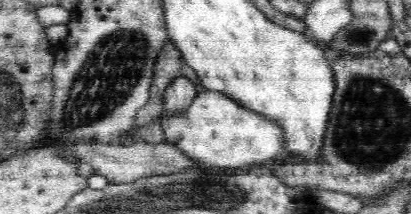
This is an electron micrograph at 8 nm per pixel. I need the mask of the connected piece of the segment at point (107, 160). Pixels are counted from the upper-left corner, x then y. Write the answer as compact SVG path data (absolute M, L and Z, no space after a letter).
M144 140L135 142L129 146L121 146L114 143L101 144L97 142L79 142L75 148L69 150L69 155L79 158L79 163L89 164L94 168L94 174L105 176L111 184L123 184L133 182L144 175L175 174L183 172L185 168L195 166L195 162L188 160L183 152L167 143L151 144Z

